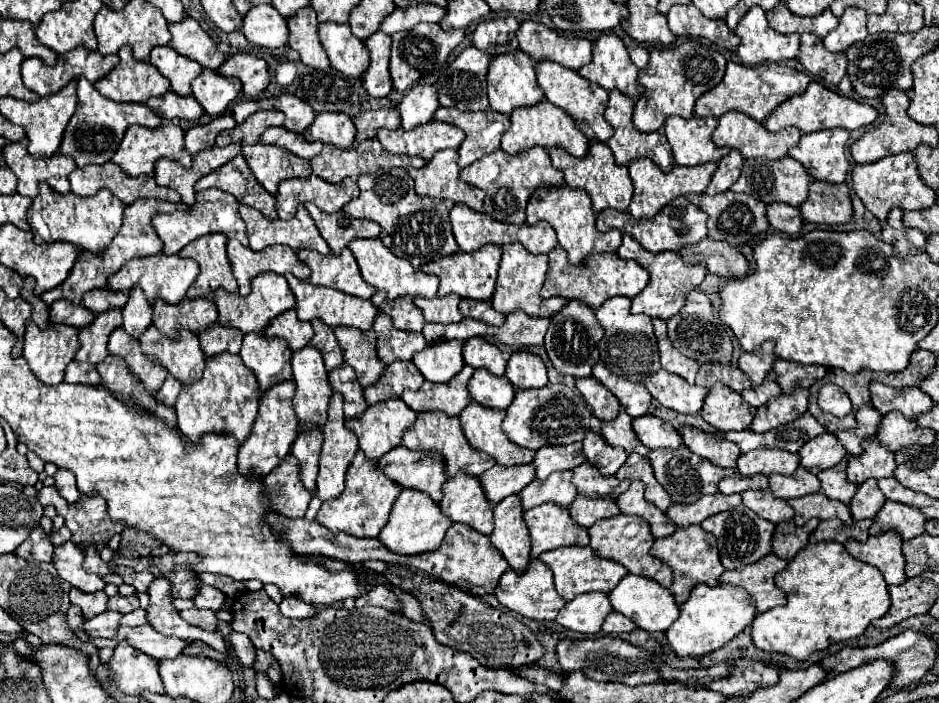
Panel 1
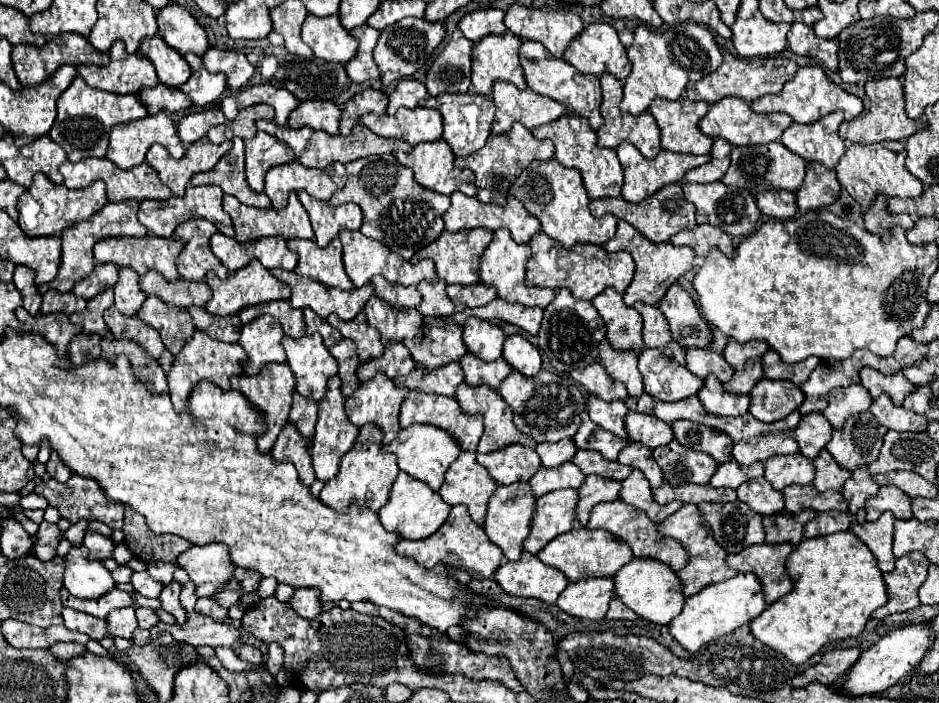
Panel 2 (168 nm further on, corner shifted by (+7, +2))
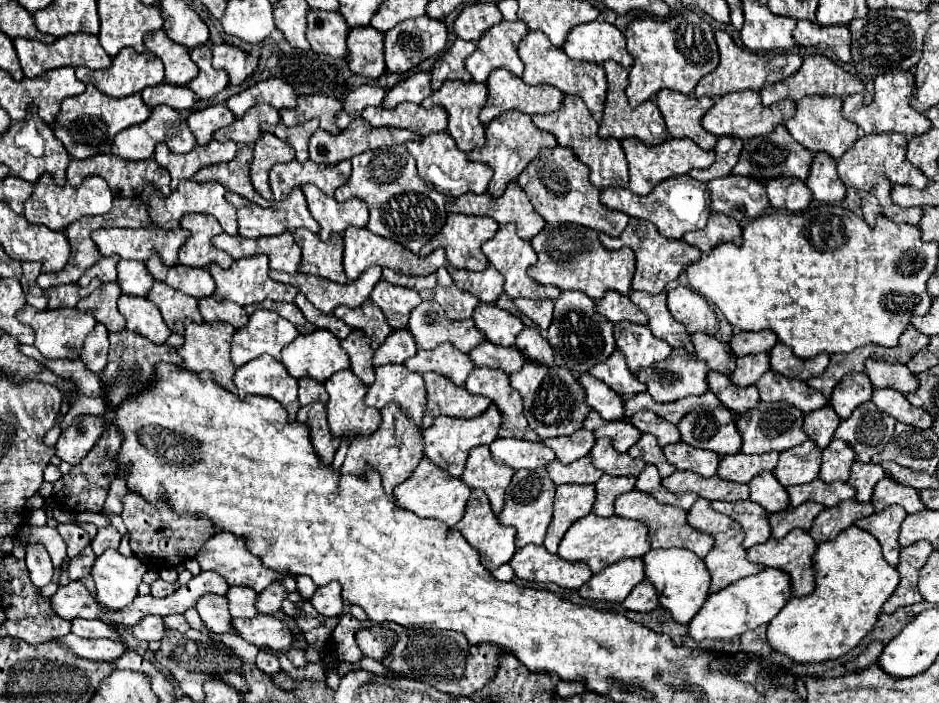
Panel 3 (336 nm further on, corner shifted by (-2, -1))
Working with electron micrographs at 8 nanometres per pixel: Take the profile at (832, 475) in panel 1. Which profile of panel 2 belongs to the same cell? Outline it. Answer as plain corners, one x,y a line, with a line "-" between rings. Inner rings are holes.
823,449
817,457
815,457
815,479
813,479
813,487
817,491
841,491
843,483
849,479
851,471
841,469
841,465
837,465
837,461
833,459
833,455
827,453
827,449

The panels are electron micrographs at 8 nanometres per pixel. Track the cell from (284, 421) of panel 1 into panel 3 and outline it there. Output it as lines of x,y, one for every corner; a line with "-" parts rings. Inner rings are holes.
260,356
258,360
252,360
250,364
238,368
234,382
241,400
248,394
270,396
288,408
288,416
294,420
300,408
298,388
296,380
286,372
282,362
274,360
272,356

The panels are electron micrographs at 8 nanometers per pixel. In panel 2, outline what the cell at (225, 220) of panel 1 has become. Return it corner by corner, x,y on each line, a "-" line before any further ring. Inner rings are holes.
189,185
189,187
185,189
185,195
183,195
183,197
173,195
173,197
167,199
167,201
143,199
143,201
139,203
139,221
147,227
149,233
159,235
159,237
171,237
173,231
175,231
175,227
177,227
181,221
187,221
187,219
207,219
207,221
211,221
223,235
233,237
235,231
233,231
233,225
231,225
231,217
223,211
223,207
221,207
221,197
223,197
223,191
221,191
221,187
217,187
217,185
201,185
201,187

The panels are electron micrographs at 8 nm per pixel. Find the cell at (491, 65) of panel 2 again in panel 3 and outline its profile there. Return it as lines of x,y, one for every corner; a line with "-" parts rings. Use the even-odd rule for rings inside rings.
502,20
498,26
490,28
476,44
474,54
466,58
466,70
472,74
474,82
488,82
488,76
496,68
506,68
514,76
522,76
524,64
518,56
518,46
528,34
522,22

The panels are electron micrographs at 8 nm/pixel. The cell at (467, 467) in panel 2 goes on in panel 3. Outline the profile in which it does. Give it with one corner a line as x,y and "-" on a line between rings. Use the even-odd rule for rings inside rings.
480,446
470,450
462,482
472,490
482,490
490,500
492,512
500,514
504,506
504,492
512,480
512,474
514,472
510,472
510,468
502,468
490,460
488,446

